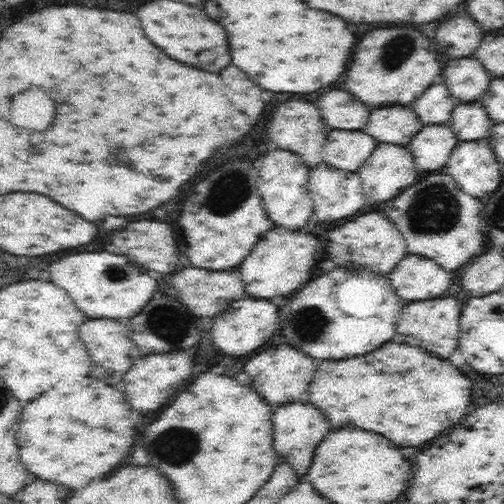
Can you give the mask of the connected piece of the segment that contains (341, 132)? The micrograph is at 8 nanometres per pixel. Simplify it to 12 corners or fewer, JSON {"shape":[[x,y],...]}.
{"shape":[[331,128],[323,160],[357,171],[376,142],[363,129]]}

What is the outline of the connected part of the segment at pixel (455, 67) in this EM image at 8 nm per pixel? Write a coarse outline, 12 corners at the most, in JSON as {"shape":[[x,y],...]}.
{"shape":[[475,54],[450,60],[446,85],[480,100],[492,77]]}

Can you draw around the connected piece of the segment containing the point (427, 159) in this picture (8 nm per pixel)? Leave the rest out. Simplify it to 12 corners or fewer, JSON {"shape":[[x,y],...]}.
{"shape":[[427,123],[412,137],[417,169],[444,168],[459,141],[450,123]]}

